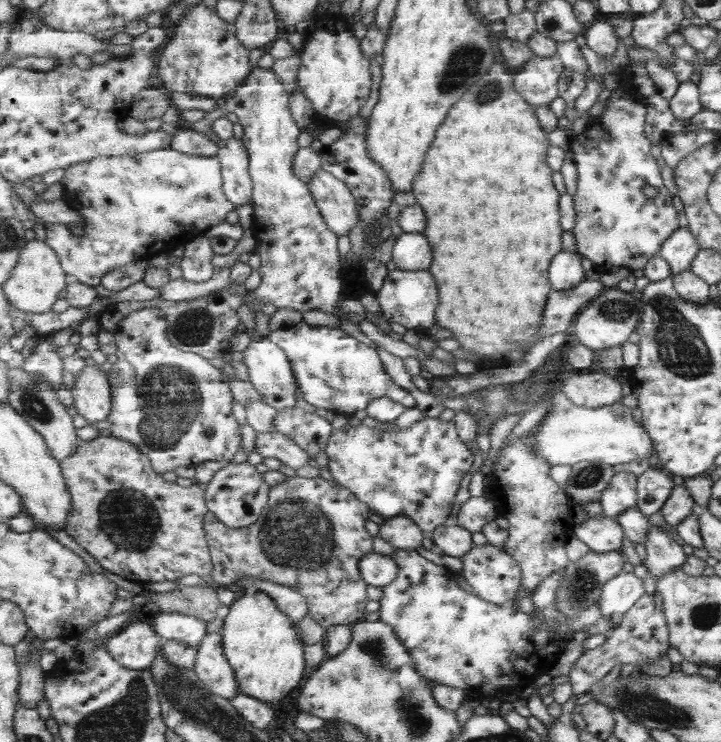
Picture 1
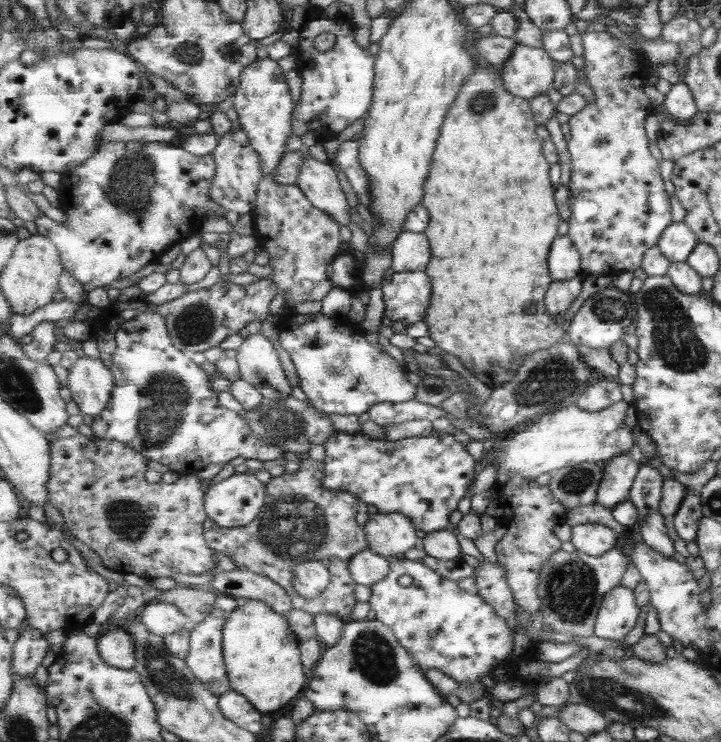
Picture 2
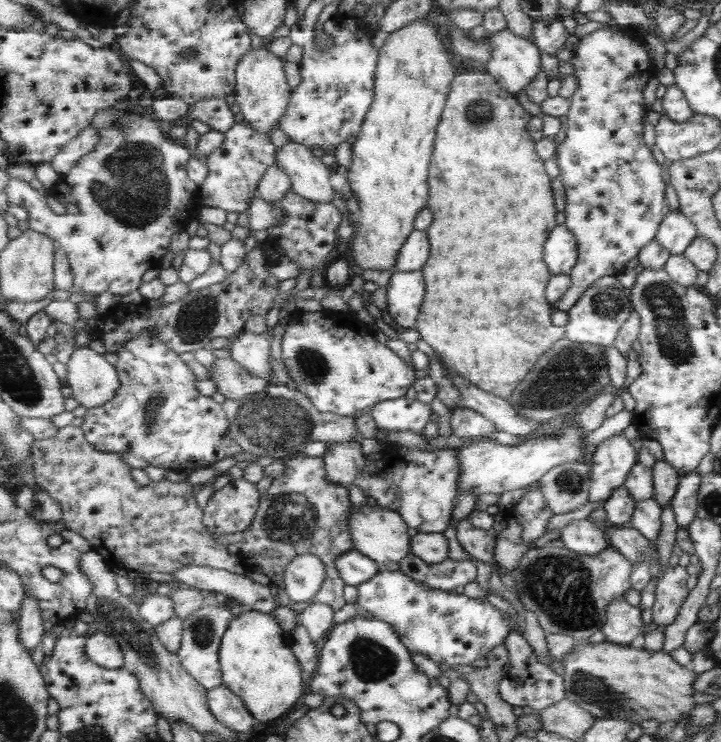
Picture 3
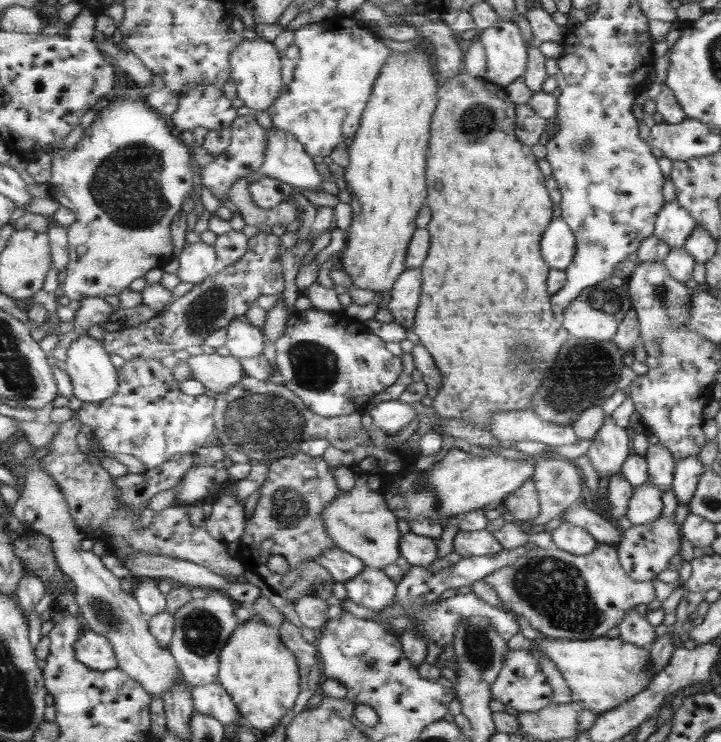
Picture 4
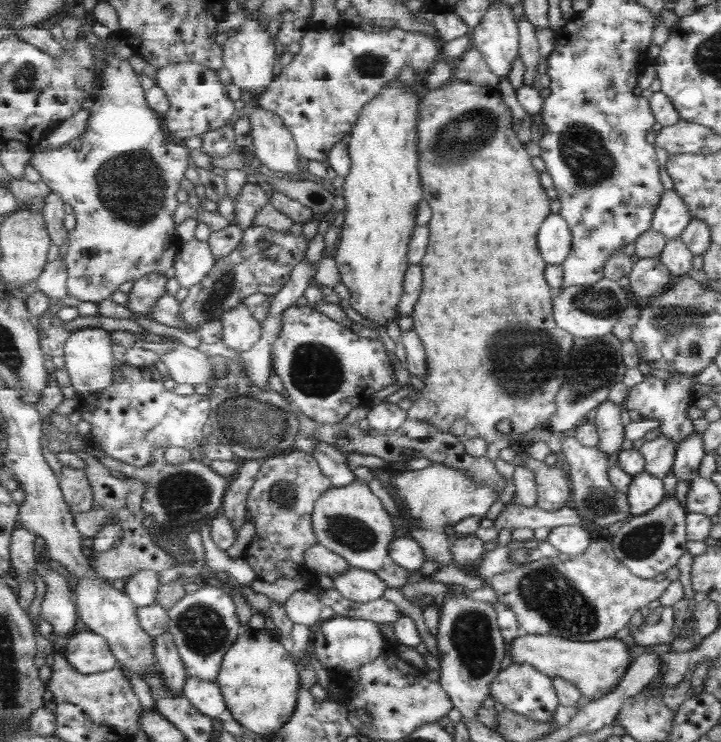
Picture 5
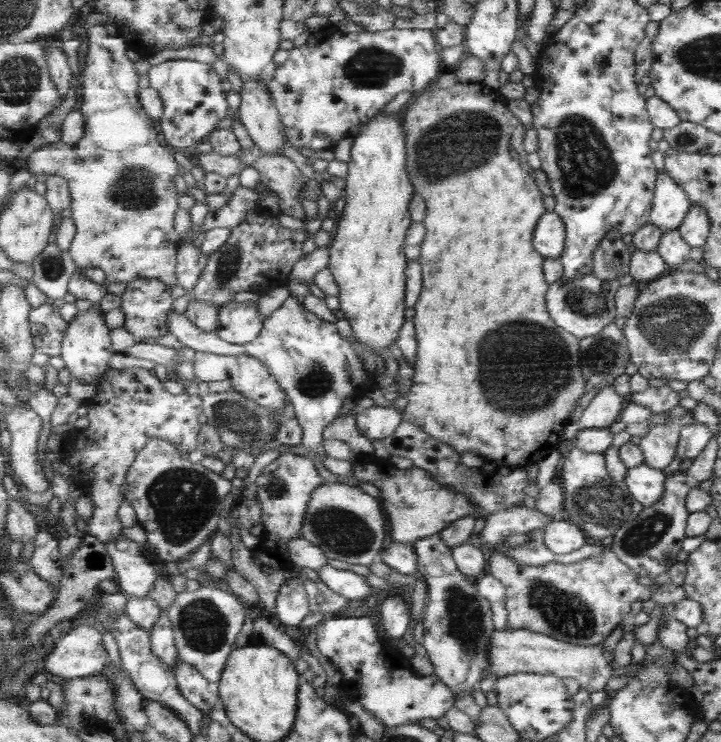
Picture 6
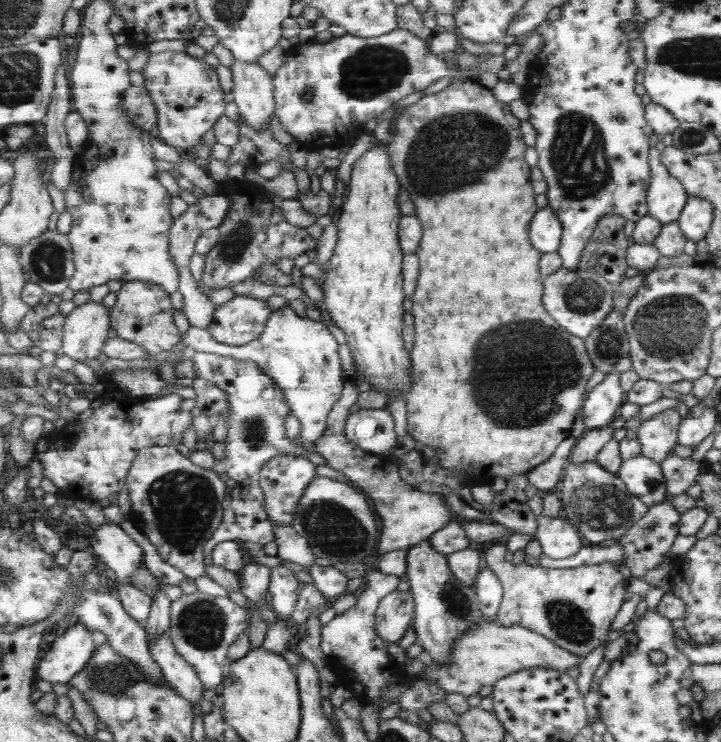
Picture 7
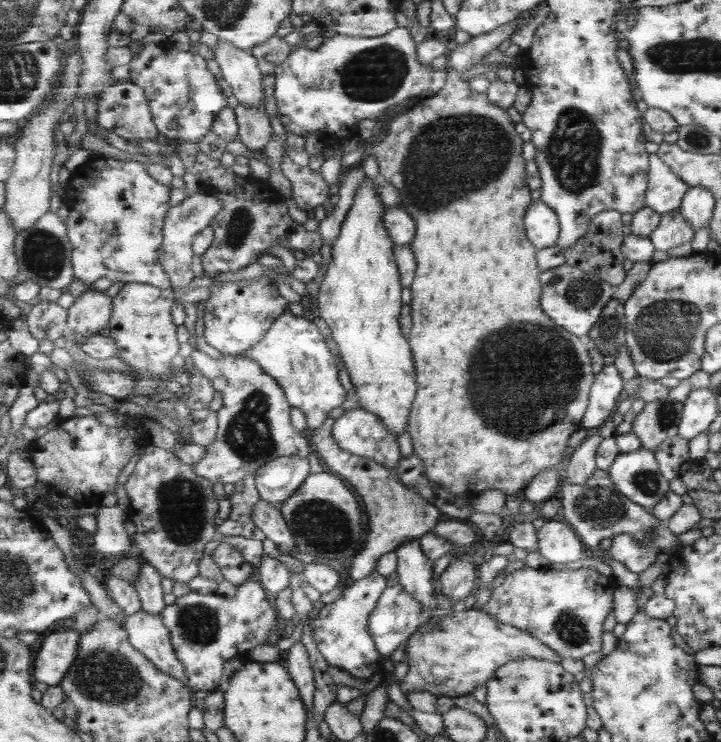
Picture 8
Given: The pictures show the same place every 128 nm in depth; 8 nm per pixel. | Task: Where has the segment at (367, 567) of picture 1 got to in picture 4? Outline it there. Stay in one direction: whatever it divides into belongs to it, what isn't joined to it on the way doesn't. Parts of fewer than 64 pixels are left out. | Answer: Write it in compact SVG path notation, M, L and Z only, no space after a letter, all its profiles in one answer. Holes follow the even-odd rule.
M339 547L325 550L316 562L325 566L337 582L345 583L359 577L365 570L366 564L357 555L351 554Z

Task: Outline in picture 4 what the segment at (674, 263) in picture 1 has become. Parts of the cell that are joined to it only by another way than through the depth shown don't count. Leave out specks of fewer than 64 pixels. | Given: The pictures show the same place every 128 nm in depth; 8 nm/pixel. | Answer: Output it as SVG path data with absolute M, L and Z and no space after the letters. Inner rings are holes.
M676 200L665 202L657 212L654 236L665 242L669 248L681 248L689 234L696 228L687 210L683 210Z

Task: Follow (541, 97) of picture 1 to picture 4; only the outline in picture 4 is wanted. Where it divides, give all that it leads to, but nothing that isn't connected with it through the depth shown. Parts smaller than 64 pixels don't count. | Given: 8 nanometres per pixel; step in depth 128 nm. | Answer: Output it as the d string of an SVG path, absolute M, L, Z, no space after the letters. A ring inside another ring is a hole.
M499 18L499 24L485 28L479 35L488 58L488 81L507 87L527 72L529 47L521 36L519 26Z

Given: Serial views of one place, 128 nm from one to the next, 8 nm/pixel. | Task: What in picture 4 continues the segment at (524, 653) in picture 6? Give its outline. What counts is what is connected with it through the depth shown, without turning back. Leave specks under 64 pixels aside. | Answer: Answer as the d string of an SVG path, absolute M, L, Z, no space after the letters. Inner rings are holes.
M617 638L533 640L531 653L545 651L557 663L572 693L572 704L578 710L589 710L601 715L630 702L637 694L653 682L655 672L651 673L651 652Z

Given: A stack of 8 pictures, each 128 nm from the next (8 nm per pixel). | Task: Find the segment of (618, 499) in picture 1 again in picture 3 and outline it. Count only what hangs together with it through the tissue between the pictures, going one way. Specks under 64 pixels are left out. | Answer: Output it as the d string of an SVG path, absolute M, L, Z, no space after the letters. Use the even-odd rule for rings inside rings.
M623 432L596 446L591 458L591 502L607 502L616 488L625 485L627 476L639 462L637 443L627 440Z

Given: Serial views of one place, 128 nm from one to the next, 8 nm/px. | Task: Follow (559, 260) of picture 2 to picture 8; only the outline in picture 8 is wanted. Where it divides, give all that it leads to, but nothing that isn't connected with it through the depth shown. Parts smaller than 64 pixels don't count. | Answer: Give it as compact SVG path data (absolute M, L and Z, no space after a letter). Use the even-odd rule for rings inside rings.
M541 199L532 202L525 218L529 240L538 248L549 248L558 244L561 238L560 220L556 210Z

